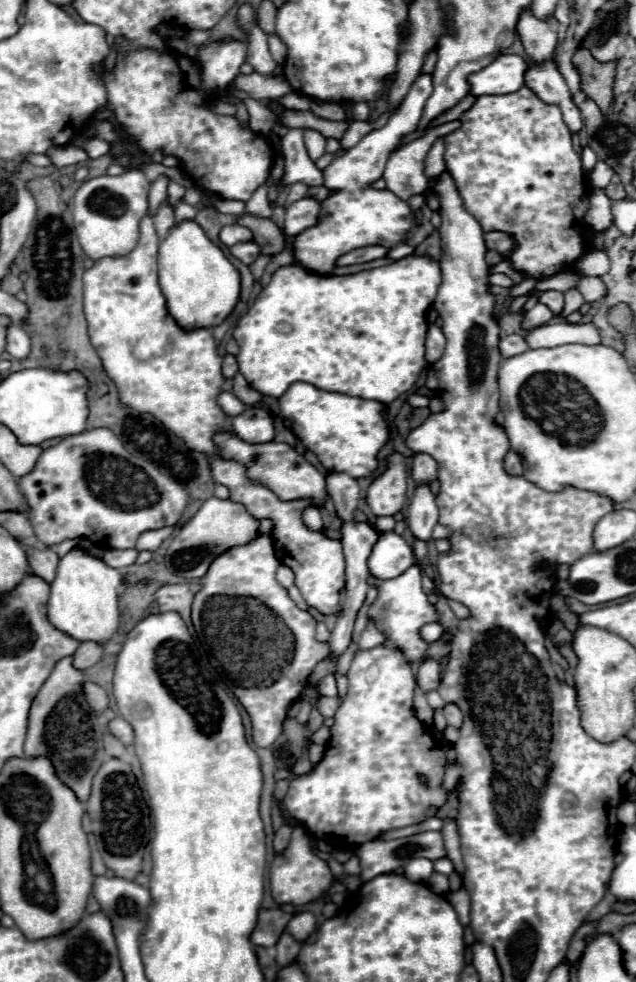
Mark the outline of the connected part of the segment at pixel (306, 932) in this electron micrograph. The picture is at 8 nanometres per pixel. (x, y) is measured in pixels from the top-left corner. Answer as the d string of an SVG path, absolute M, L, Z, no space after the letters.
M300 912L300 914L296 914L296 916L290 920L288 928L286 928L286 932L288 932L294 940L298 940L298 942L306 940L314 930L316 930L316 918L314 918L310 912Z

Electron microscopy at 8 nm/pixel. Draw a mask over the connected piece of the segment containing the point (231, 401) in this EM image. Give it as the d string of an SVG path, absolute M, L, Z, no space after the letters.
M220 392L218 396L218 406L224 410L226 416L238 416L246 406L242 402L238 402L238 398L232 392Z

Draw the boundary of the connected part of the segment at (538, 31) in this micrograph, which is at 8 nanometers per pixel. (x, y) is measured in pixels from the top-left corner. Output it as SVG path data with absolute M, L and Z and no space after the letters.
M526 12L518 22L518 34L526 48L528 58L534 64L544 64L548 60L554 60L556 28L552 24L542 22L534 18L530 12Z

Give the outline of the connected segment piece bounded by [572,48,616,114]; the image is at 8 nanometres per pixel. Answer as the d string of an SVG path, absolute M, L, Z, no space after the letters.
M578 48L572 62L580 68L582 90L606 114L614 98L612 84L614 84L614 74L616 74L616 62L598 62L590 54L588 48Z

